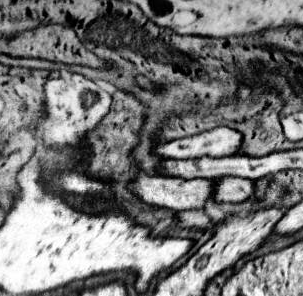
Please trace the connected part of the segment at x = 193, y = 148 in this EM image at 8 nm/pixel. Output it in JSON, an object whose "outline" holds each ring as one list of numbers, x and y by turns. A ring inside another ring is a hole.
{"outline":[[215,127,197,135,157,143,153,151,159,157,175,157,175,159,197,159,203,155,209,157,229,157,237,155,241,145,241,135,229,127]]}

